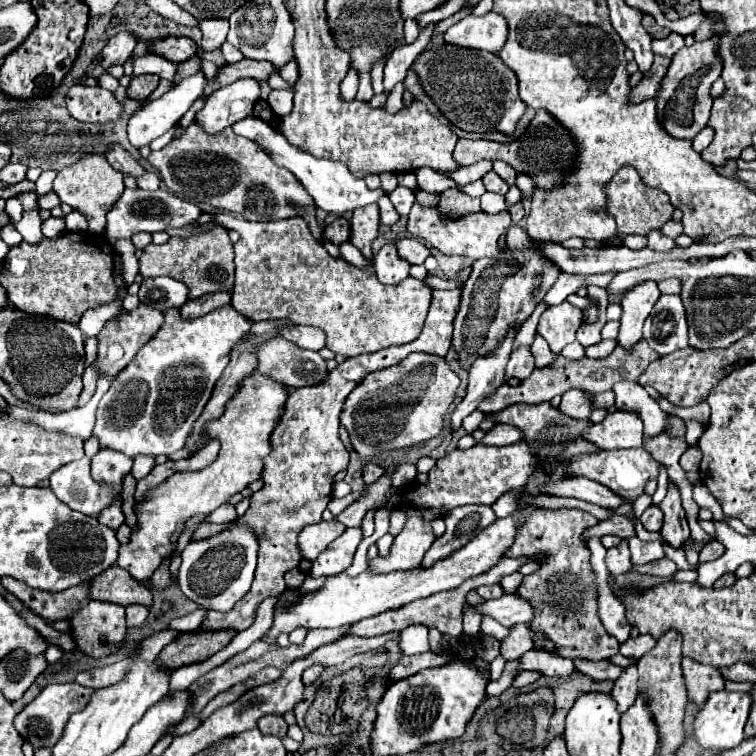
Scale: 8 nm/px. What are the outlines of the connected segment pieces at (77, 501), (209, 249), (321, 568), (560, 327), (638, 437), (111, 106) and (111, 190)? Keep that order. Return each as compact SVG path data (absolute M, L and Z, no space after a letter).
M87 456L55 470L49 476L49 488L69 508L87 516L97 516L105 506L115 500L117 494L117 488L95 482L91 478Z
M215 228L211 232L191 238L171 238L167 244L149 244L139 258L139 268L145 278L171 276L189 286L189 298L199 298L217 290L231 290L235 280L233 266L233 244L227 230Z
M347 528L313 562L311 576L335 576L335 574L341 574L345 568L349 568L361 538L363 538L361 528Z
M569 302L547 308L541 314L537 332L547 340L553 352L561 352L569 342L575 340L575 332L581 326L581 310Z
M615 410L613 414L607 414L601 424L587 428L585 438L601 450L637 448L643 440L641 420L633 412Z
M77 84L67 94L67 110L79 122L107 124L119 120L123 106L109 90L103 90L99 86L91 88L91 86Z
M85 156L79 162L63 168L55 182L53 182L53 192L59 196L63 204L69 204L73 210L81 212L87 218L89 232L93 234L103 234L105 230L105 214L117 204L117 198L121 198L125 190L123 184L123 174L117 172L105 156Z

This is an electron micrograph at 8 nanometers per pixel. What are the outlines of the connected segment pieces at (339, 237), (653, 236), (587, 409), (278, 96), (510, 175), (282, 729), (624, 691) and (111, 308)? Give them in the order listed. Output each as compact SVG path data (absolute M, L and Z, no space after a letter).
M337 218L333 224L329 224L325 228L325 238L331 240L333 244L347 242L349 240L349 234L351 234L351 224L345 218Z
M651 230L649 234L647 234L647 246L651 248L651 250L657 250L657 252L665 252L665 250L671 250L673 246L675 246L675 242L673 242L673 238L669 238L669 236L665 236L661 230Z
M563 398L559 404L559 410L571 418L587 420L589 414L593 412L593 404L591 404L591 398Z
M273 90L271 94L269 94L269 106L275 114L279 114L279 116L285 116L285 114L289 114L289 110L292 110L293 104L291 104L291 98L294 97L294 94L291 92L283 92L283 90Z
M495 160L492 161L493 170L499 174L499 176L512 186L516 182L517 172L508 164L503 161Z
M268 714L258 721L258 727L262 734L272 735L279 738L286 736L288 731L288 724L285 722L283 716L275 716Z
M631 664L623 670L621 678L617 678L611 696L619 704L619 712L625 712L637 698L637 664Z
M113 300L111 304L103 304L103 306L97 306L97 308L91 308L81 316L77 326L85 336L97 336L101 332L101 328L107 324L107 320L111 320L115 314L119 314L119 310L121 310L119 300Z

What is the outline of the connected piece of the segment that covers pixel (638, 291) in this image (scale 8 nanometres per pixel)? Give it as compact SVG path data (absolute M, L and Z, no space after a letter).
M641 282L621 296L623 316L620 320L617 342L625 348L631 348L641 338L641 328L649 312L653 310L661 292L657 290L657 282Z

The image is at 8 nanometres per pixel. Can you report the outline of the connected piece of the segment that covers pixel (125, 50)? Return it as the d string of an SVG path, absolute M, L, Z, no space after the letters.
M129 30L113 36L103 48L103 66L107 68L111 64L123 64L131 56L135 44L137 44L137 36Z

